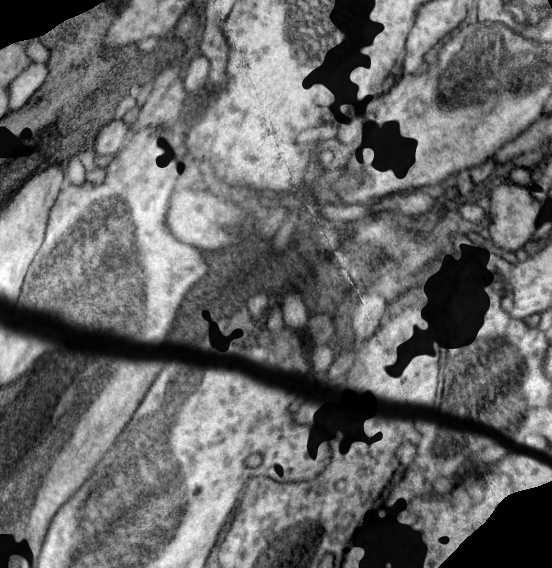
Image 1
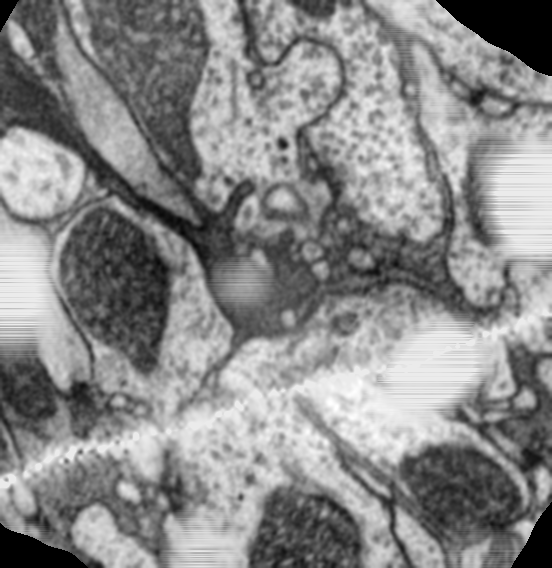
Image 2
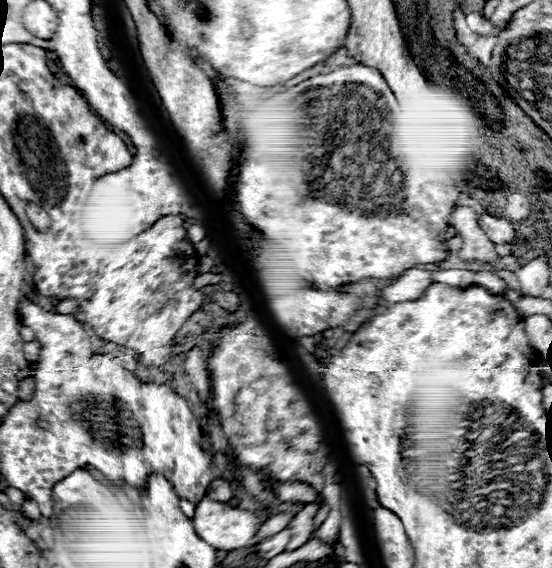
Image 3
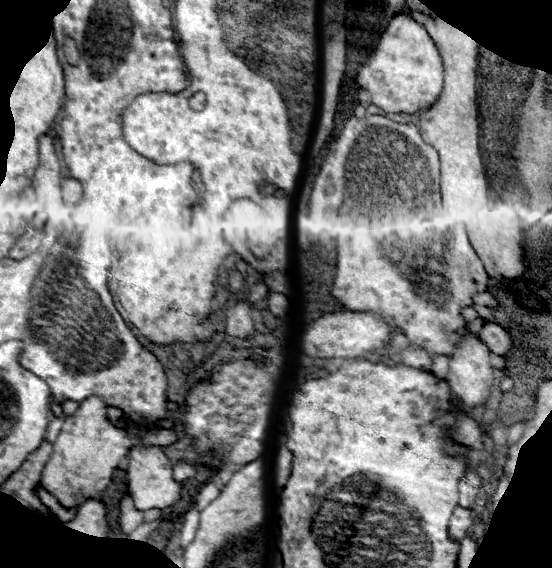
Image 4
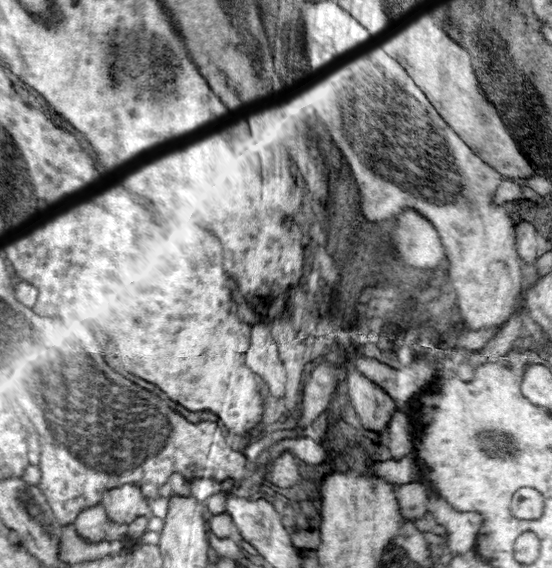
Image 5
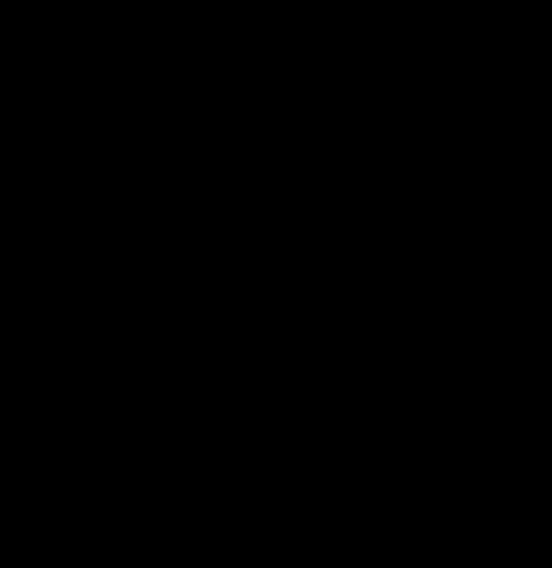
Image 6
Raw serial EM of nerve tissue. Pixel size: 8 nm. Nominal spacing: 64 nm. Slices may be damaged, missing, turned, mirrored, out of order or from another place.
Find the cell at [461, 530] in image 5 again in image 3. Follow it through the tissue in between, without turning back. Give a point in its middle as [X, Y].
[395, 551]

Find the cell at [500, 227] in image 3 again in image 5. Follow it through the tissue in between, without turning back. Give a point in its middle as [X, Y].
[527, 235]

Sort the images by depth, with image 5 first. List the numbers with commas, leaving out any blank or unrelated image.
5, 1, 4, 2, 3

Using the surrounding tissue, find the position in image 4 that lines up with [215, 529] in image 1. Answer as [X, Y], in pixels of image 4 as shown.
[189, 30]

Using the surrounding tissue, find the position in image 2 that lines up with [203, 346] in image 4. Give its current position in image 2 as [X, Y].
[406, 274]

